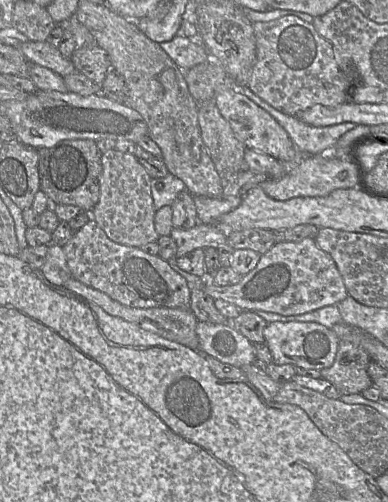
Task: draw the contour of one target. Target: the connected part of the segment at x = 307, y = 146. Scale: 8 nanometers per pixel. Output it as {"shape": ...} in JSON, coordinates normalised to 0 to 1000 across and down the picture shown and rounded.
{"shape":[[[639,169],[611,173],[611,181],[688,221],[737,259],[776,311],[851,303],[884,267],[920,251],[910,243],[887,243],[853,251],[809,253],[773,241],[763,231],[732,227],[709,217],[652,185]]]}

